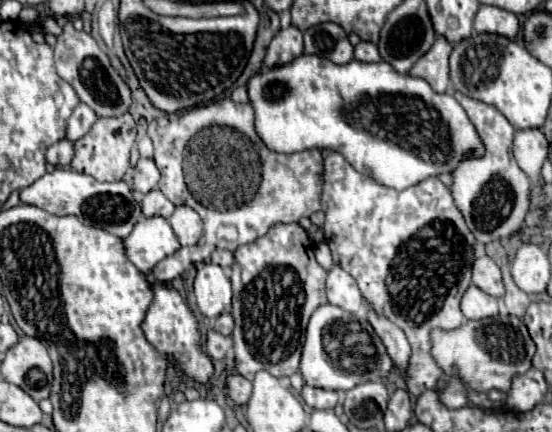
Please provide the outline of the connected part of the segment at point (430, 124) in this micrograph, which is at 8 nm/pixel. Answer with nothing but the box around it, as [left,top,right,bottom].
[248,54,482,190]

